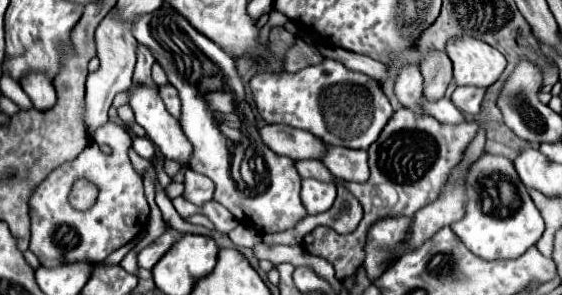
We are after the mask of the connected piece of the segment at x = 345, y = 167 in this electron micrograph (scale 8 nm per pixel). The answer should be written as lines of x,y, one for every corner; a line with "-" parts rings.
327,145
327,155
321,161
337,179
355,183
365,183
369,179
367,151

